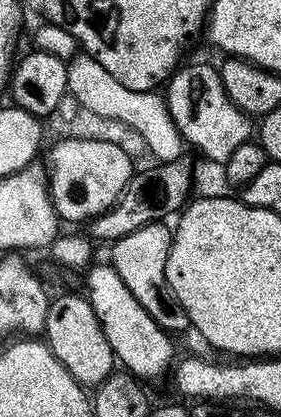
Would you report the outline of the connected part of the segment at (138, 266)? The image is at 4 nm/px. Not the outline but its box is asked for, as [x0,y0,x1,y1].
[109,221,191,332]

